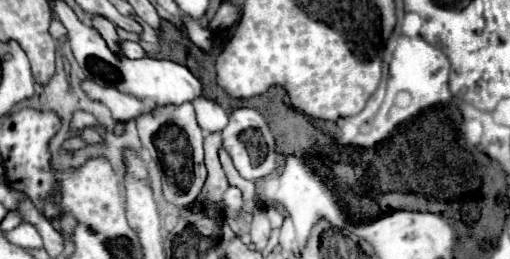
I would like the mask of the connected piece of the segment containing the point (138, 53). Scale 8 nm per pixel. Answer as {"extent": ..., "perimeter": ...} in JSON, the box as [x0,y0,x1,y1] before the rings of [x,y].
{"extent":[120,40,146,58],"perimeter":[[[120,40],[120,48],[128,58],[144,58],[146,52],[142,50],[142,46],[138,42],[130,42],[130,40]]]}

